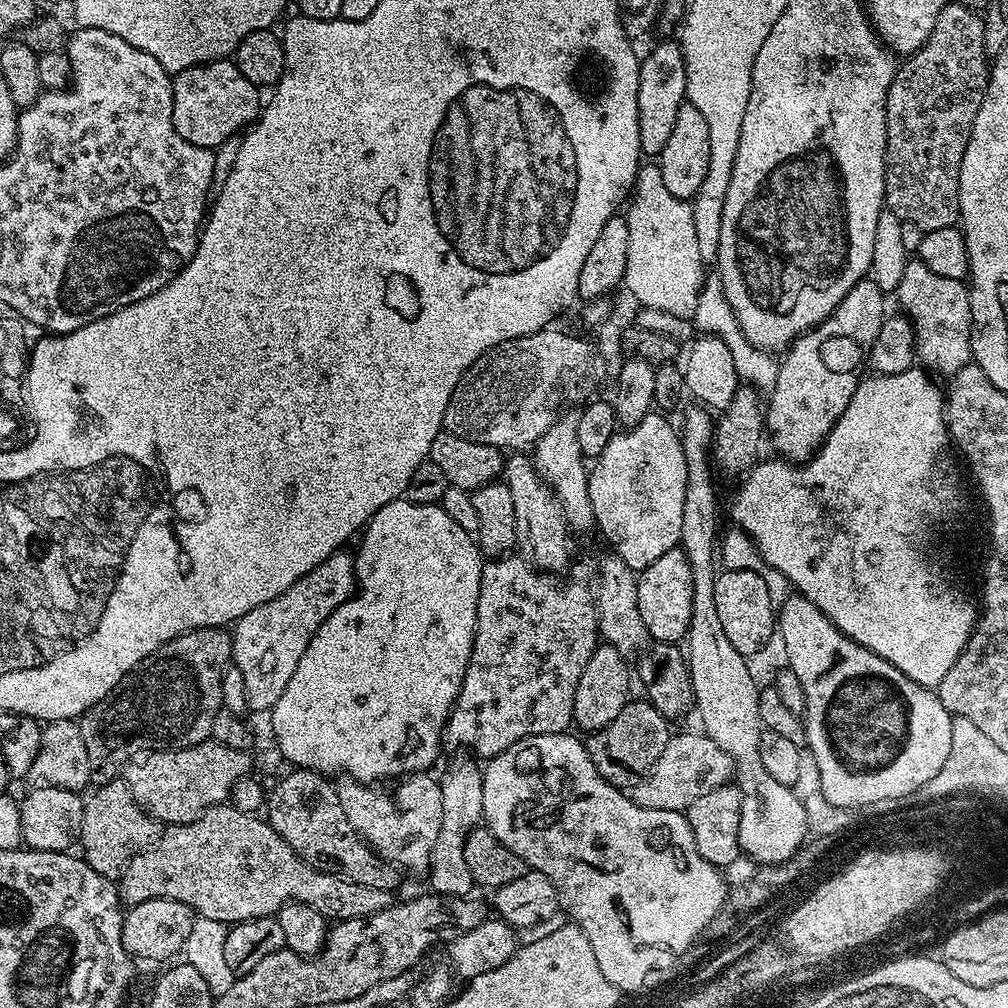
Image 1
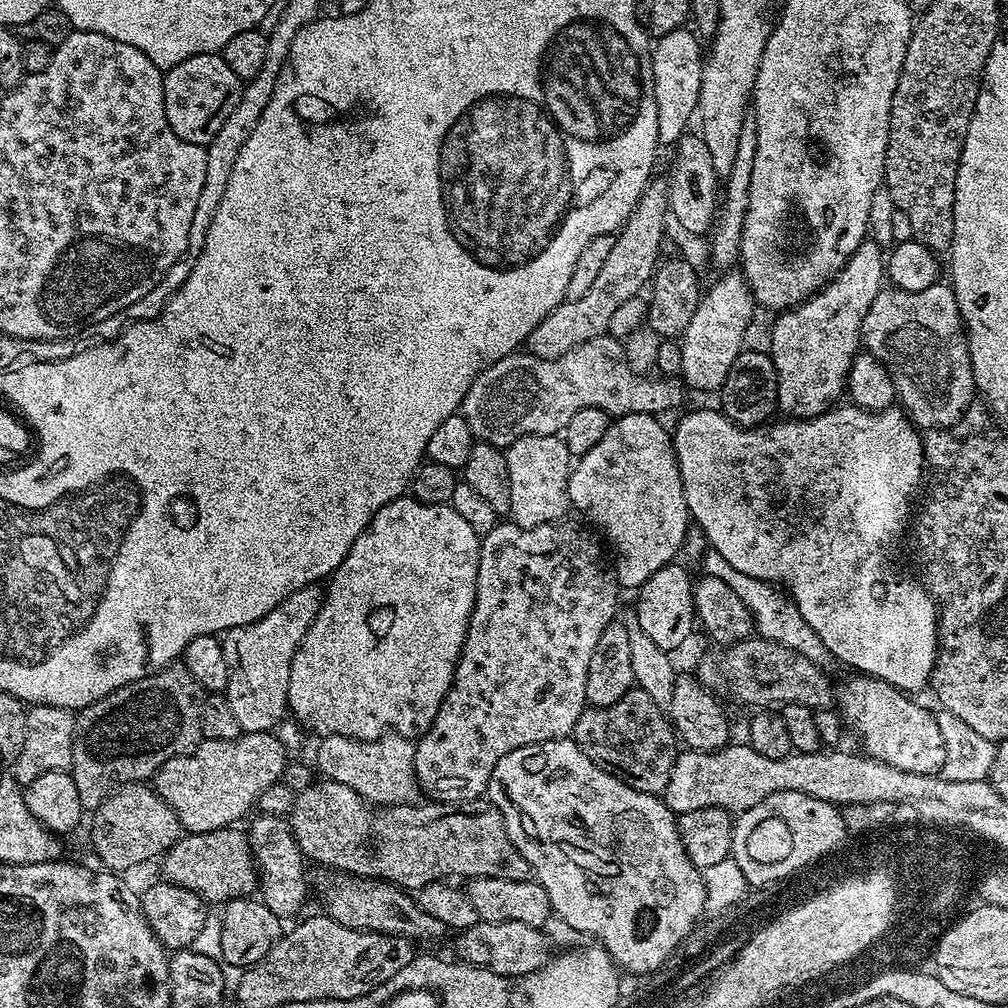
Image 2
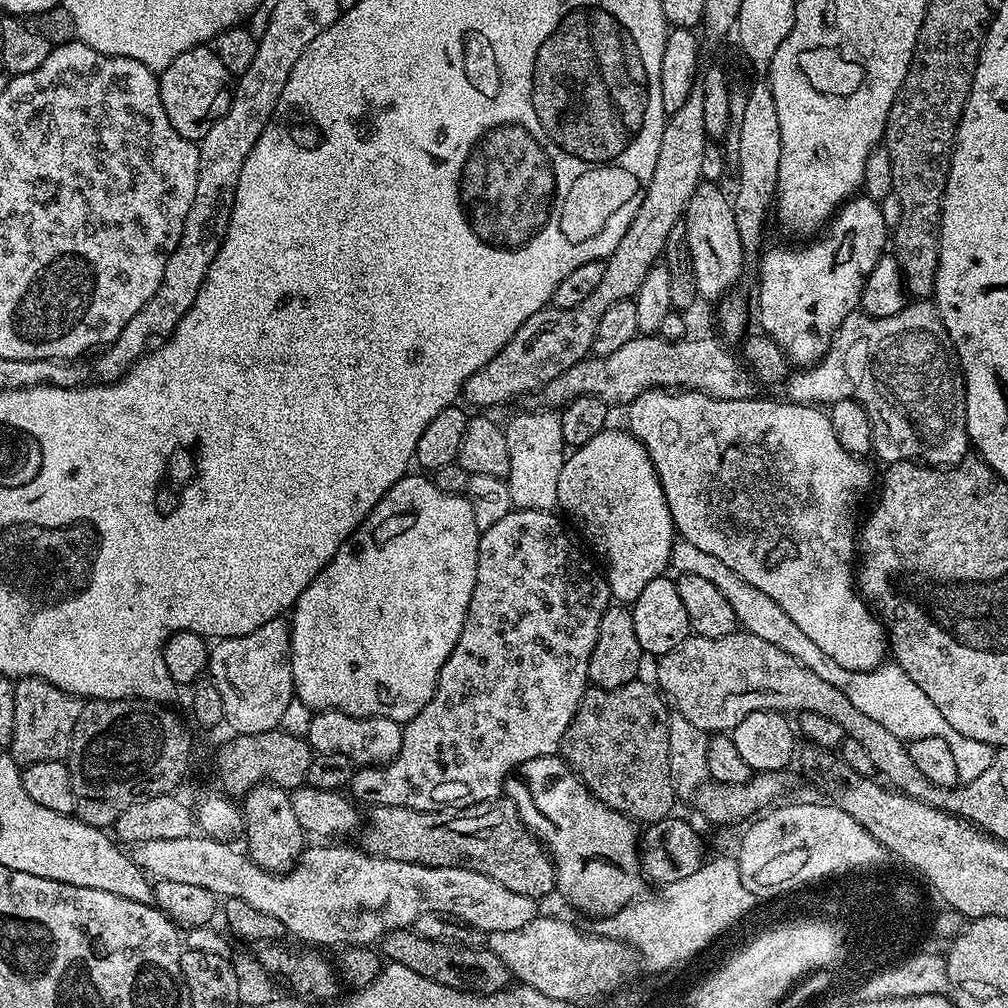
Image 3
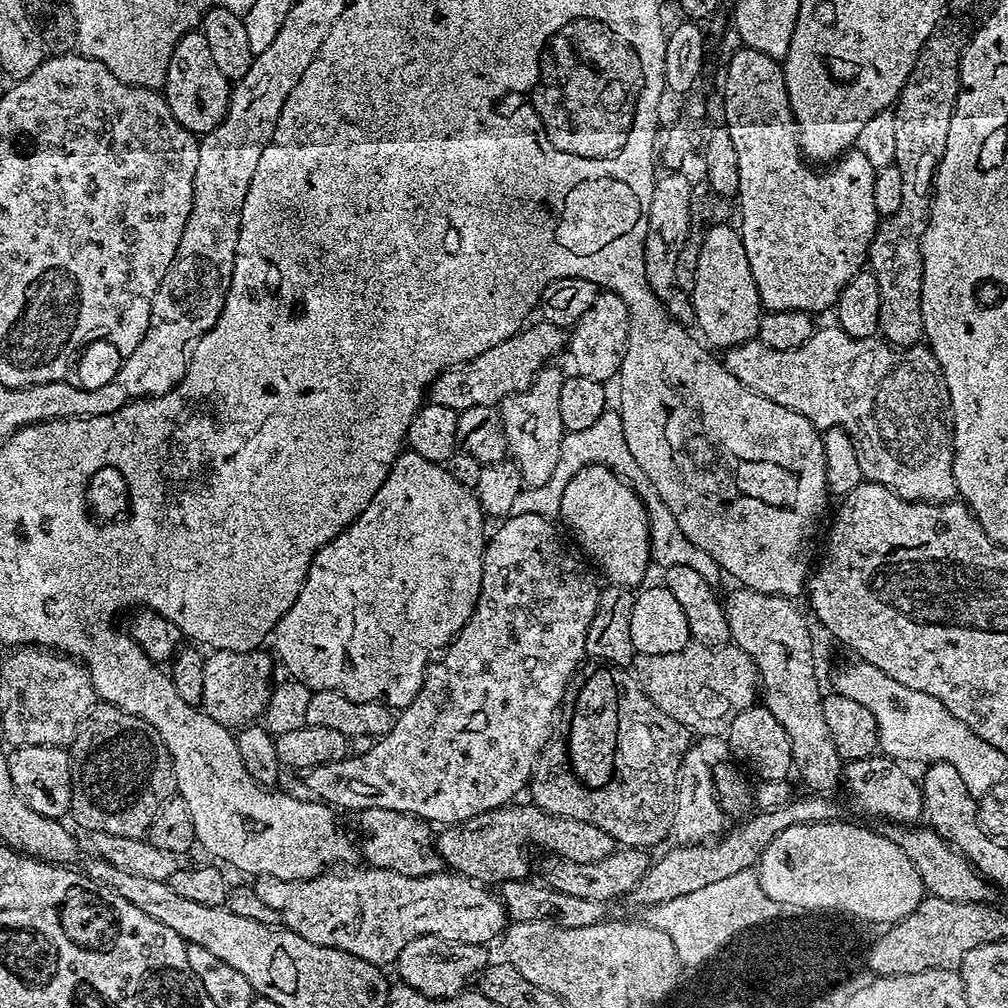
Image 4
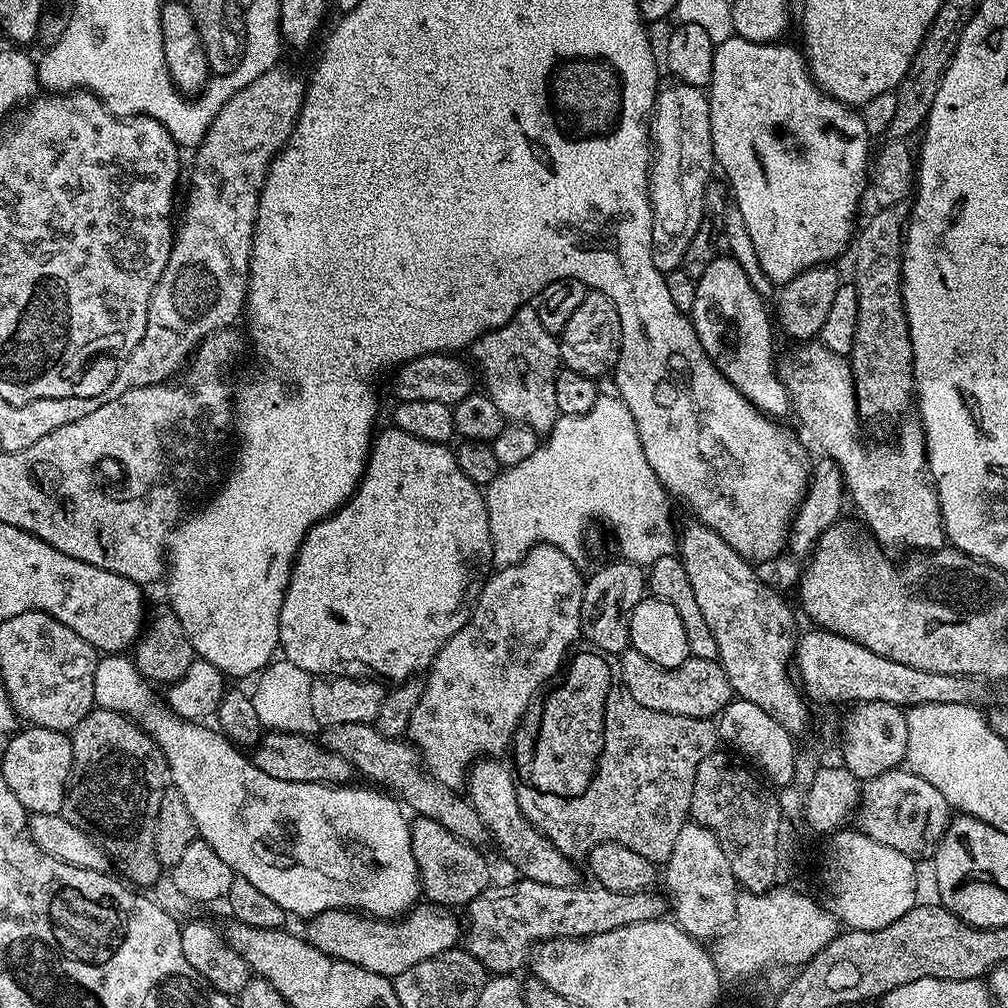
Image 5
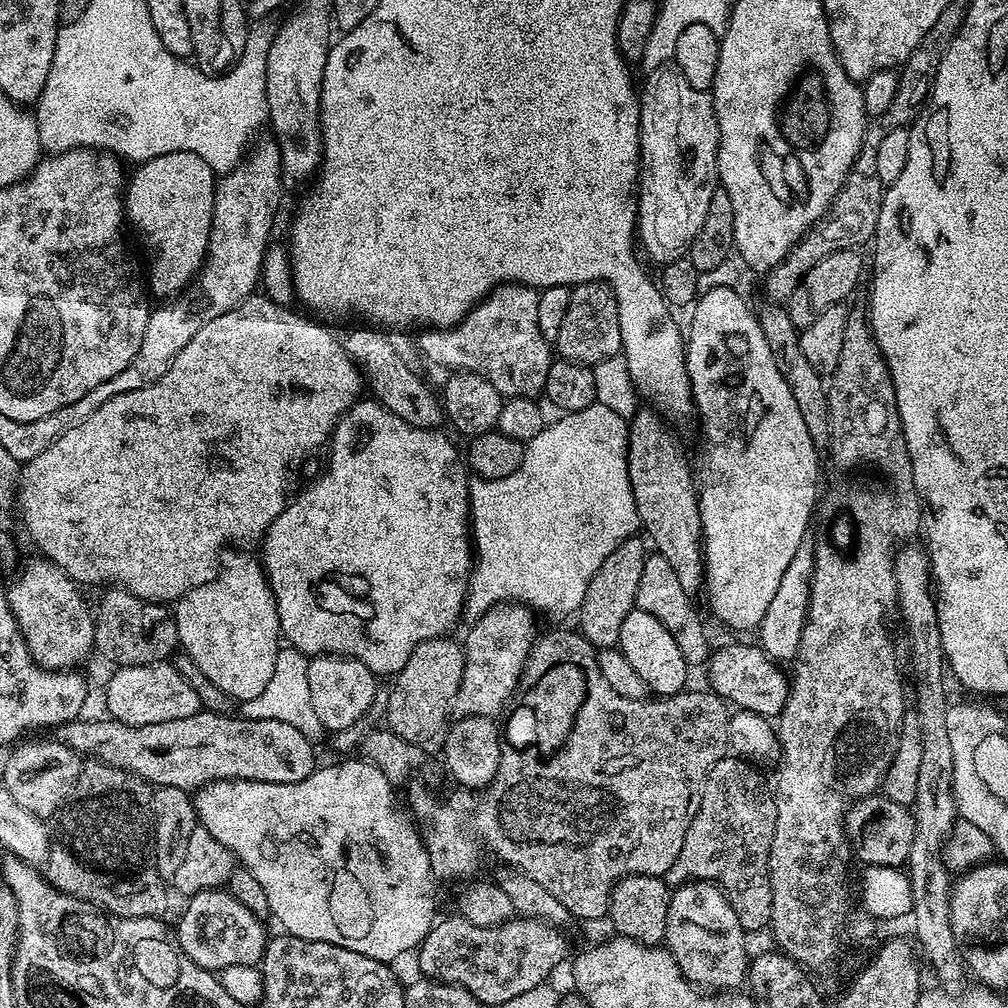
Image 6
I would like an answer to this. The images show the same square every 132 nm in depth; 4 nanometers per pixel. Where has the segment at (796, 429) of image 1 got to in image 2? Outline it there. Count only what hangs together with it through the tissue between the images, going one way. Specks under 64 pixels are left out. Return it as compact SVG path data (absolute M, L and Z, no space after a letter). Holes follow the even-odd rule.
M870 238L854 250L854 254L846 262L846 266L825 288L813 292L808 299L779 313L780 316L772 324L772 348L770 355L776 367L778 378L778 408L788 418L811 418L829 411L837 403L836 400L845 391L848 383L848 371L852 361L856 359L862 348L860 327L862 318L866 318L866 310L870 310L870 302L886 284L886 252Z

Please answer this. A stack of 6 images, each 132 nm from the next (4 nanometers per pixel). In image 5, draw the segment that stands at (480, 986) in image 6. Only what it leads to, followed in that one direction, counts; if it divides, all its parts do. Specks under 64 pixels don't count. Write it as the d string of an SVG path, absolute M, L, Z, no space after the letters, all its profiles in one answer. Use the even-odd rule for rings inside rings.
M523 878L517 881L496 897L485 894L466 905L468 924L466 920L462 944L488 974L519 973L519 968L529 963L530 949L543 941L606 934L622 926L659 920L666 912L663 895L615 892L599 886L546 886Z

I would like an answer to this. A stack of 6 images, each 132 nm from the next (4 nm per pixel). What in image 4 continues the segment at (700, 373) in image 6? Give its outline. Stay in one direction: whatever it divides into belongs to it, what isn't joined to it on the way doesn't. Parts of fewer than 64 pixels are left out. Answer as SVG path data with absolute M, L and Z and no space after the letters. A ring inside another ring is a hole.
M716 224L705 231L703 238L696 267L696 285L690 293L696 315L695 327L700 328L699 335L709 345L717 344L720 350L727 350L746 343L759 333L760 295L750 274L746 246L742 246L739 231L733 225L731 228L728 224Z

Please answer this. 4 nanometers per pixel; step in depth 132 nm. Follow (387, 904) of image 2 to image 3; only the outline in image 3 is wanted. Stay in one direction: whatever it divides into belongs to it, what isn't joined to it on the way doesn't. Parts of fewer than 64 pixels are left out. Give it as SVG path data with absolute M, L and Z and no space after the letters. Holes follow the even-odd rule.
M397 930L385 934L383 940L379 941L378 948L385 957L388 955L387 959L391 963L410 966L414 974L422 974L422 978L430 978L430 982L438 982L442 986L463 992L478 992L481 996L503 992L509 987L510 973L498 954L494 954L487 946L463 948L460 944L447 944L448 942L444 938L432 940L428 936L420 936L414 930Z

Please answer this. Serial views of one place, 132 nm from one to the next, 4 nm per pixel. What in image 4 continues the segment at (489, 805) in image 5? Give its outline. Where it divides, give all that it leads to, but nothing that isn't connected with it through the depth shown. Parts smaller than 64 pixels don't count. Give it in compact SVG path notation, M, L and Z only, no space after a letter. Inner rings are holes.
M620 846L615 850L609 851L608 856L598 862L570 862L560 856L545 855L540 864L540 872L544 875L541 876L543 883L562 894L586 898L586 902L602 902L607 905L611 900L618 899L623 892L624 895L631 894L650 867L649 853L645 849Z

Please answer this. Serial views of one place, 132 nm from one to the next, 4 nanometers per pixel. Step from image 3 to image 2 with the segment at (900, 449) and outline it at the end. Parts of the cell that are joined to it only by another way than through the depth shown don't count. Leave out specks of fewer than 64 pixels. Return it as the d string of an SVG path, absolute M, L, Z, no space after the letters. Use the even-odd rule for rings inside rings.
M938 282L934 286L926 286L926 290L913 292L885 287L876 295L874 302L870 302L866 318L862 318L860 335L863 351L871 354L891 374L899 407L917 429L951 429L953 424L959 422L968 405L973 403L974 385L968 335L964 332L964 319L960 316L954 290L947 283Z

